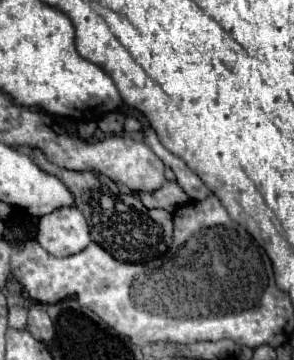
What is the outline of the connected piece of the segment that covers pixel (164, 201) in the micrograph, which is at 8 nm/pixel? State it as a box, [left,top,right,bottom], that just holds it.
[137,181,189,213]

